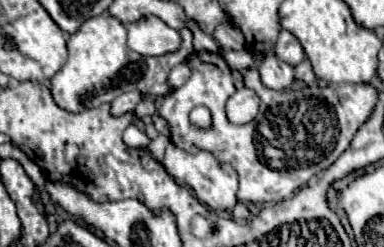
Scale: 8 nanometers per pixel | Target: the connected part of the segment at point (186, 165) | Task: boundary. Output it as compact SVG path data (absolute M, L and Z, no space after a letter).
M173 142L167 144L165 150L165 160L163 166L167 168L167 172L181 184L187 184L189 188L195 190L197 198L207 204L213 210L231 210L237 204L237 172L233 170L233 166L225 164L225 162L217 162L217 158L213 158L213 154L201 150L197 154L189 154L181 148L177 148Z

